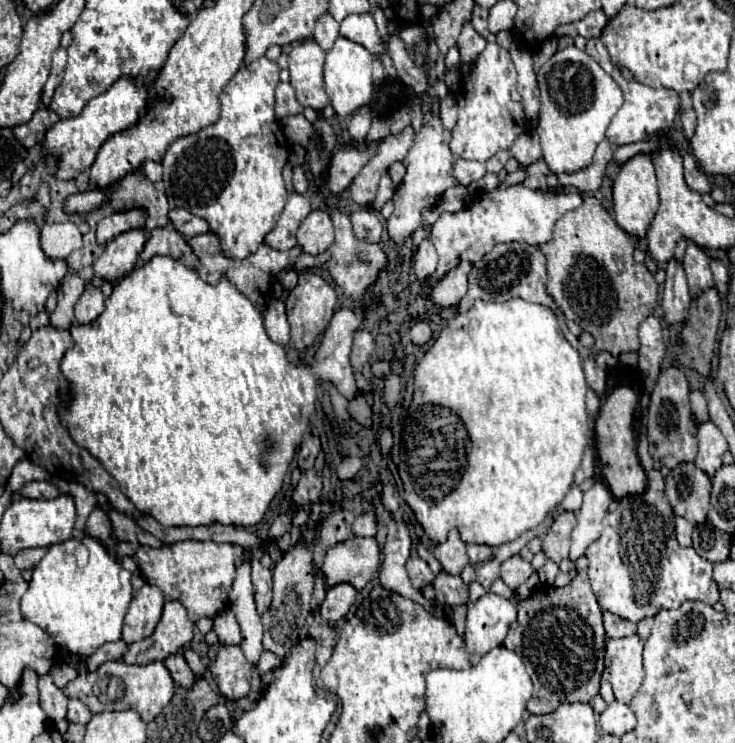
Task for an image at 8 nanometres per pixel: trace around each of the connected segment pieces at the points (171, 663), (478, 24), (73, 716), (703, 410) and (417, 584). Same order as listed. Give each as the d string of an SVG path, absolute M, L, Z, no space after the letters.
M169 656L165 658L165 666L171 672L171 678L175 680L175 684L179 686L191 686L195 674L191 672L191 668L187 666L183 656Z
M475 6L475 10L473 10L473 18L471 18L471 24L475 26L475 30L477 30L483 38L487 38L489 30L487 30L487 10L485 10L485 8Z
M70 700L68 702L67 720L69 722L79 722L79 724L87 724L91 720L91 712L89 708L81 701Z
M693 390L689 398L691 398L691 408L693 408L693 414L695 414L697 422L699 424L709 422L709 412L707 412L707 400L705 400L705 396L699 390Z
M409 558L407 560L407 574L409 574L413 588L417 588L417 590L429 586L435 580L435 574L429 570L427 562L421 558Z

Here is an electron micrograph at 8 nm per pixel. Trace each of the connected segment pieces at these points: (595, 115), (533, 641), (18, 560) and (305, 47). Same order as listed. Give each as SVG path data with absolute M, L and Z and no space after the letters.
M569 46L557 50L553 58L537 72L541 90L541 108L537 134L543 148L543 158L551 172L575 172L591 164L597 144L605 138L605 130L617 110L623 106L623 94L617 82L583 50Z
M577 570L571 584L563 588L535 588L529 598L519 602L517 612L513 650L523 658L535 686L535 696L529 700L527 710L531 710L531 714L549 714L563 702L589 702L597 696L605 668L605 632L587 570Z
M29 548L29 550L21 550L15 554L15 566L19 566L21 570L33 568L39 564L39 560L47 554L47 548Z
M313 38L295 42L289 52L291 86L297 92L297 100L317 112L321 112L329 104L323 86L323 62L325 52Z

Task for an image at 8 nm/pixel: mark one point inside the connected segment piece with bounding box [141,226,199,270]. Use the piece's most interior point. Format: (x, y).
(165, 241)

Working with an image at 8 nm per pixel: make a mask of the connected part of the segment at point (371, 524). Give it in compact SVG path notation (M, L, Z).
M373 510L355 518L355 522L353 522L355 536L375 536L375 532L377 532L377 516Z

